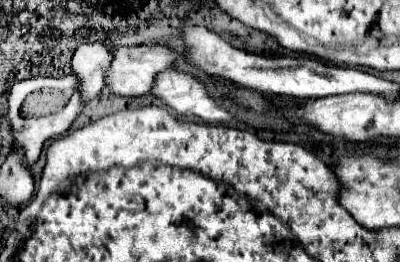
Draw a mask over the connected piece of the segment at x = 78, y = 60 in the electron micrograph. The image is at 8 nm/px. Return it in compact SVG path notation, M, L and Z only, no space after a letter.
M109 41L81 45L71 59L71 73L79 77L79 91L83 95L83 103L95 99L105 87L103 77L113 59L107 51L107 43Z

